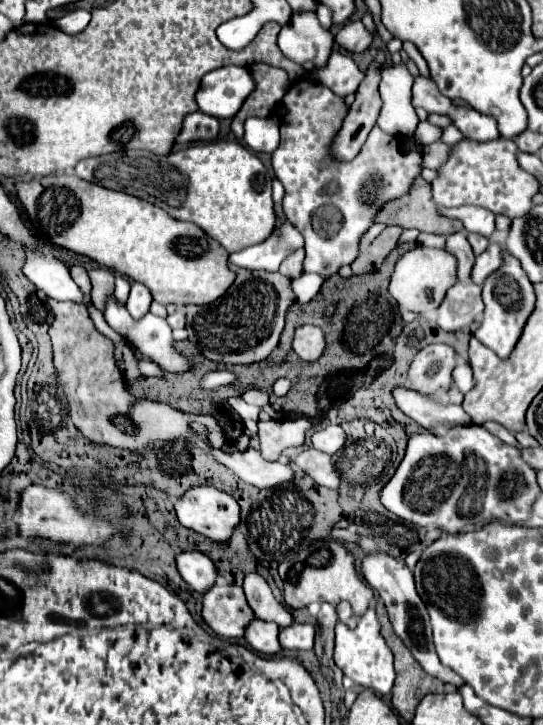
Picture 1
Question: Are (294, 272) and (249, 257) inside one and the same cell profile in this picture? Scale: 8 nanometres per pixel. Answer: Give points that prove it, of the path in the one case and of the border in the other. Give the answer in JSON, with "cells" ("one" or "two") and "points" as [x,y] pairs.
{"cells":"two","points":[[279,271],[281,263],[291,253],[293,253],[294,250],[303,247]]}

